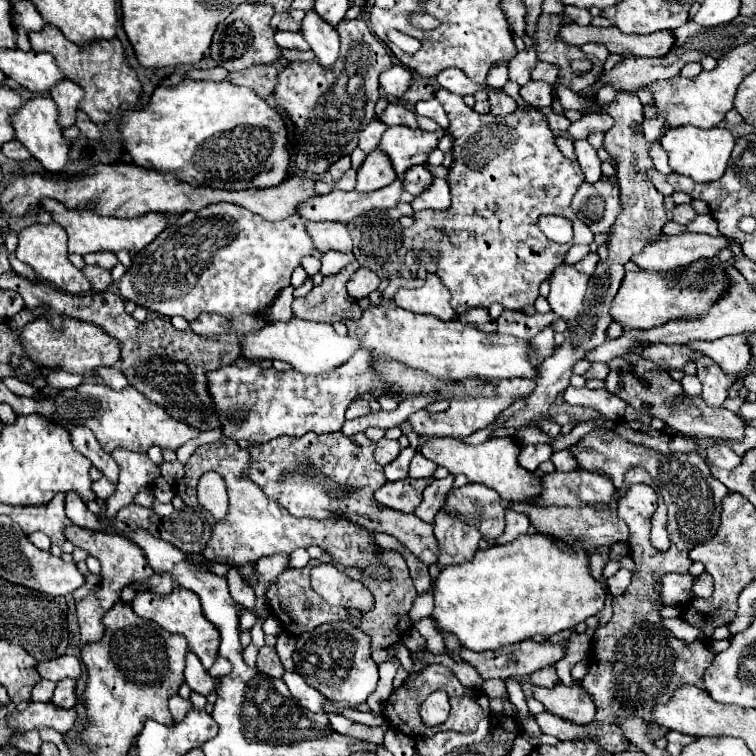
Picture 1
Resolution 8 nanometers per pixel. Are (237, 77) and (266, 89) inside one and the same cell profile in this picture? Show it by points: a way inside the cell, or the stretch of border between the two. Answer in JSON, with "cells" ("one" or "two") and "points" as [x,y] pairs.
{"cells":"one","points":[[252,85]]}

